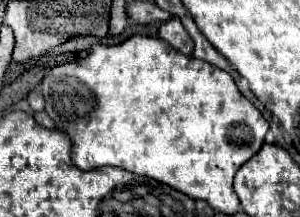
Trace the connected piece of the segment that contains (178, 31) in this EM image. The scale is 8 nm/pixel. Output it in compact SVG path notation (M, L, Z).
M170 18L168 22L164 22L158 30L158 36L168 42L172 48L176 48L178 52L190 56L192 54L192 38L188 36L188 32L184 30L182 22L178 18Z

